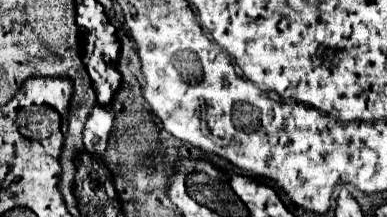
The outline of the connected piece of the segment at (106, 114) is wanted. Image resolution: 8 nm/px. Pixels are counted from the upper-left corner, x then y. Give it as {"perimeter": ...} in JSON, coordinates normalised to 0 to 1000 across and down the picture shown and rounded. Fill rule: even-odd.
{"perimeter":[[[248,475],[217,567],[212,641],[222,696],[238,696],[238,714],[269,714],[289,567],[295,567],[295,512],[284,493],[258,493]]]}

